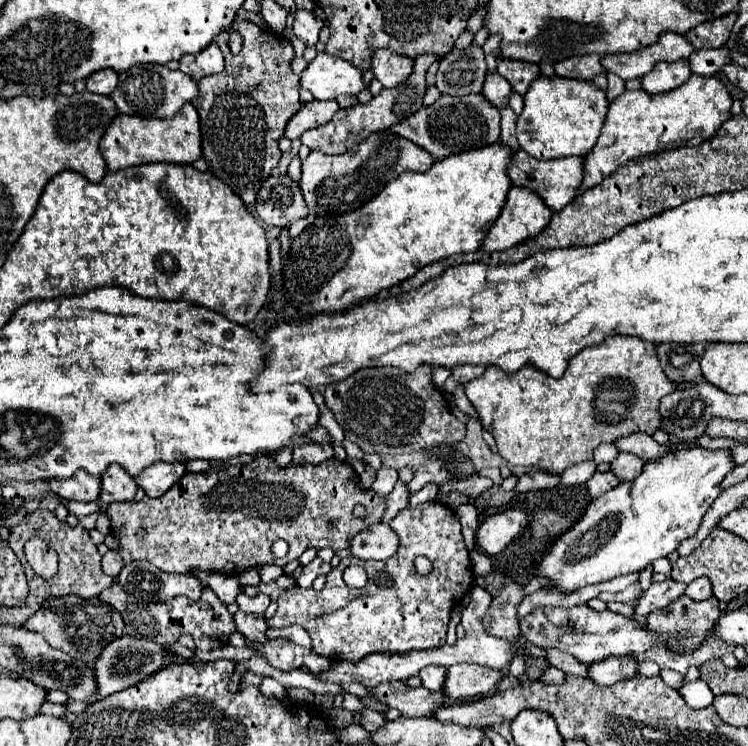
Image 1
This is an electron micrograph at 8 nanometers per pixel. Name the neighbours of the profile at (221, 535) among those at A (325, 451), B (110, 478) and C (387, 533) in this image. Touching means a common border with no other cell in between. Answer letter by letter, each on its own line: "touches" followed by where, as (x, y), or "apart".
A: touches (312, 463)
B: touches (118, 501)
C: touches (363, 530)

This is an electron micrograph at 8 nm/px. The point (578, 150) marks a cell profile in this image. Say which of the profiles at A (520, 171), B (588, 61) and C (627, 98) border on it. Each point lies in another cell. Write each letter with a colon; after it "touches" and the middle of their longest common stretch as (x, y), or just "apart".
A: touches (548, 159)
B: touches (572, 78)
C: touches (600, 130)

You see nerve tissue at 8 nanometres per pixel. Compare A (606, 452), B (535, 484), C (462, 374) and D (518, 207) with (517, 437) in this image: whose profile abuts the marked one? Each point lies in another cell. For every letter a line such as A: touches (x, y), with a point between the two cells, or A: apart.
A: touches (598, 445)
B: touches (544, 471)
C: touches (476, 377)
D: apart

